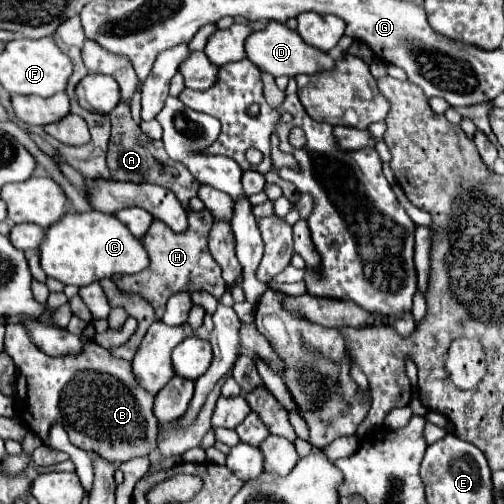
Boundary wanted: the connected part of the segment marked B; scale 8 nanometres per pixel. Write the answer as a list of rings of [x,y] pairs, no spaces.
[[[20,323],[6,325],[4,351],[18,367],[18,417],[22,417],[30,431],[34,431],[40,439],[46,437],[50,423],[58,419],[76,447],[98,453],[112,463],[148,457],[156,451],[160,423],[152,409],[154,395],[136,383],[130,361],[114,357],[94,341],[78,357],[42,355],[42,351],[30,343],[30,337]]]

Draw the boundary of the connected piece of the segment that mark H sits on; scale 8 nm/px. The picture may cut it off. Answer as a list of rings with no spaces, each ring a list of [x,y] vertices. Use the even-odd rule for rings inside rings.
[[[206,209],[200,213],[190,211],[190,227],[184,233],[174,233],[168,225],[156,219],[142,239],[150,255],[148,271],[142,271],[138,275],[116,275],[112,277],[112,281],[124,293],[134,293],[140,295],[142,299],[160,299],[160,308],[157,308],[160,309],[160,313],[166,309],[166,301],[180,291],[188,291],[188,293],[208,291],[220,301],[220,297],[226,291],[226,283],[222,279],[222,271],[218,263],[210,259],[210,251],[206,247],[210,229],[212,229],[212,219]]]

